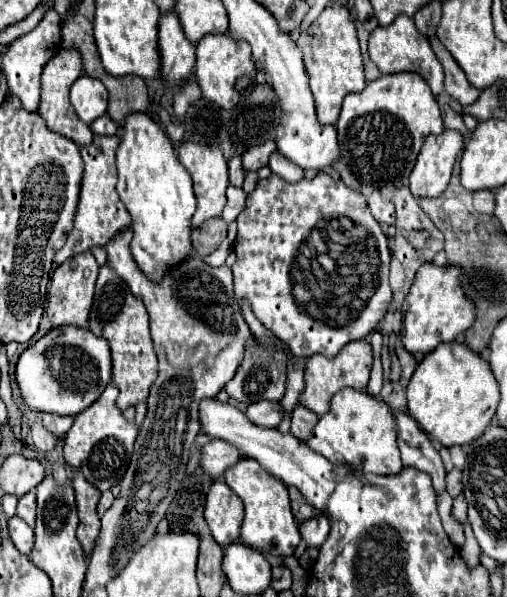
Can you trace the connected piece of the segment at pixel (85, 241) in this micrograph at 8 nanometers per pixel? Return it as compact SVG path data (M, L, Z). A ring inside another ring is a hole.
M94 135L92 145L80 147L82 159L84 159L80 199L78 199L78 209L74 217L74 227L68 233L64 247L58 249L54 257L58 265L92 247L104 247L120 229L126 229L132 225L132 217L128 217L128 211L124 209L116 193L116 145L120 145L120 135L112 135L112 137Z

